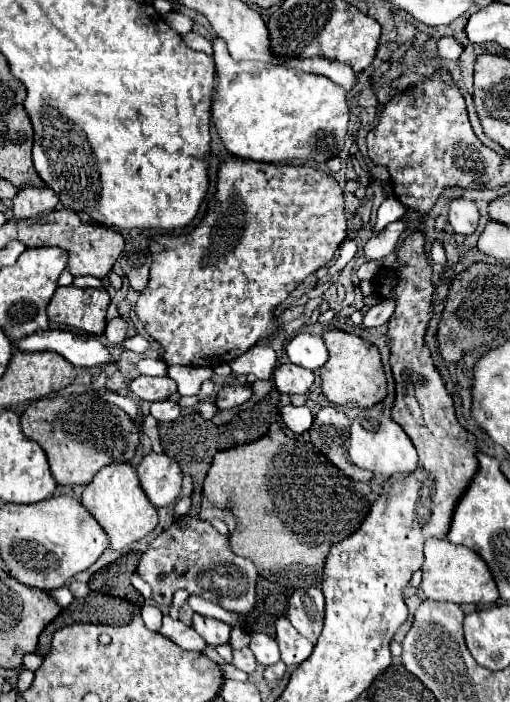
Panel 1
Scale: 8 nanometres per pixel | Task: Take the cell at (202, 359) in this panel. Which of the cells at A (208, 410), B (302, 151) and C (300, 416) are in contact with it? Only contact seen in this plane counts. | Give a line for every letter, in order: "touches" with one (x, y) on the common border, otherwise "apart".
A: apart
B: touches (254, 160)
C: apart

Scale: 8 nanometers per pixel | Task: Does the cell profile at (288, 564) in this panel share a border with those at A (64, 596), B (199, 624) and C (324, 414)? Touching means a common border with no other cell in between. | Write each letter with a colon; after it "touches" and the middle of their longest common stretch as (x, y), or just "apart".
A: apart
B: apart
C: touches (332, 462)

